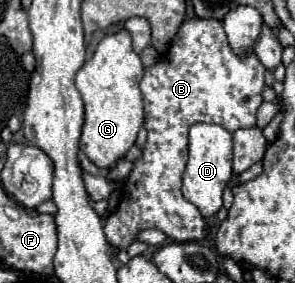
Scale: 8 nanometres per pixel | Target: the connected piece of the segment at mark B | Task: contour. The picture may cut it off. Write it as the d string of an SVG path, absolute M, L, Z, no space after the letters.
M191 19L185 21L175 35L167 55L159 59L153 67L145 69L141 79L141 91L145 97L145 127L147 127L147 143L143 149L143 157L135 161L131 175L125 181L125 193L121 199L121 207L115 209L105 219L105 235L113 251L127 249L139 231L145 229L161 229L173 241L199 241L209 235L209 225L199 209L189 203L181 193L181 175L187 163L187 133L193 123L217 123L227 131L235 133L237 129L255 127L257 109L263 103L263 87L265 87L265 67L259 63L255 53L249 57L237 57L227 39L223 25L213 19Z

